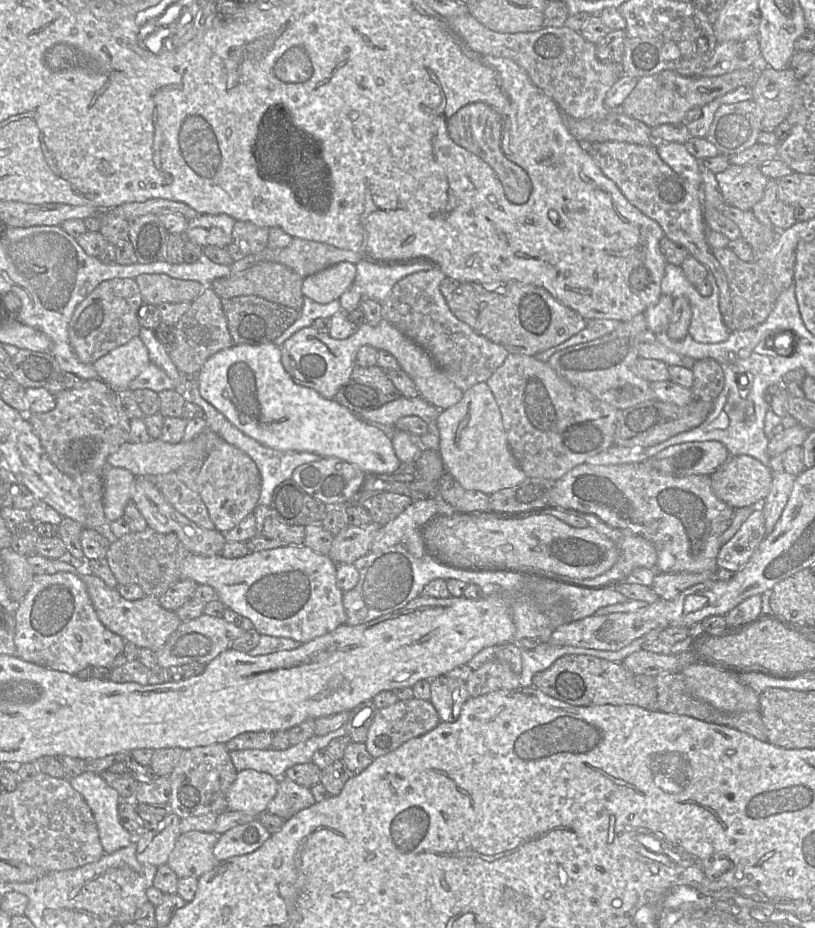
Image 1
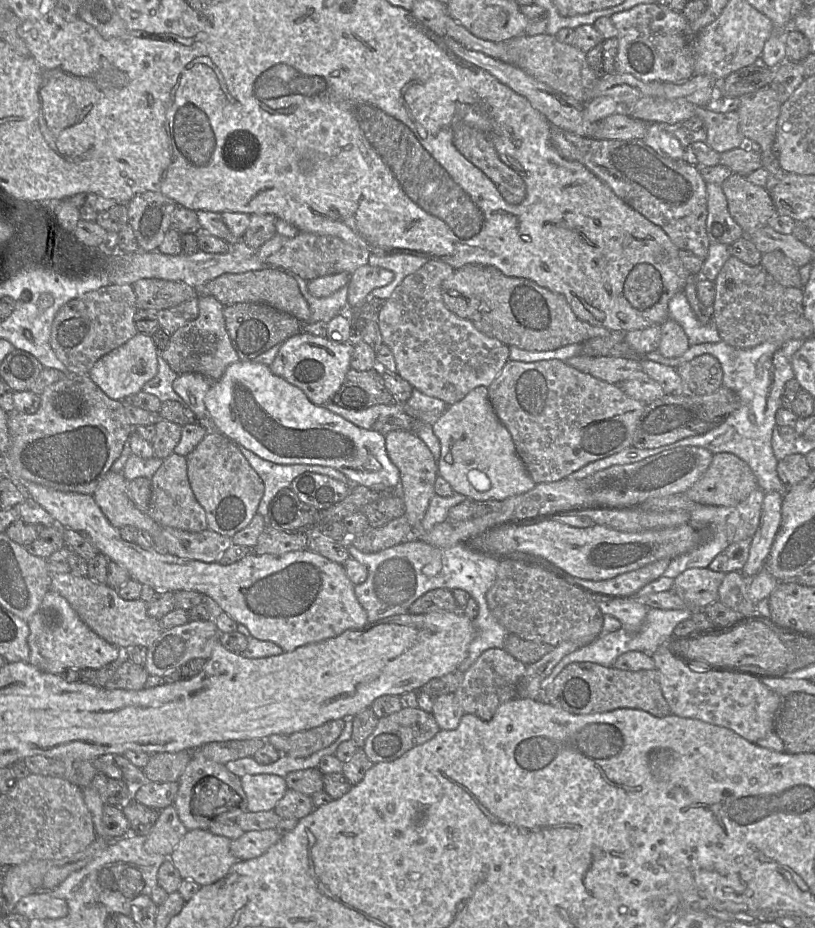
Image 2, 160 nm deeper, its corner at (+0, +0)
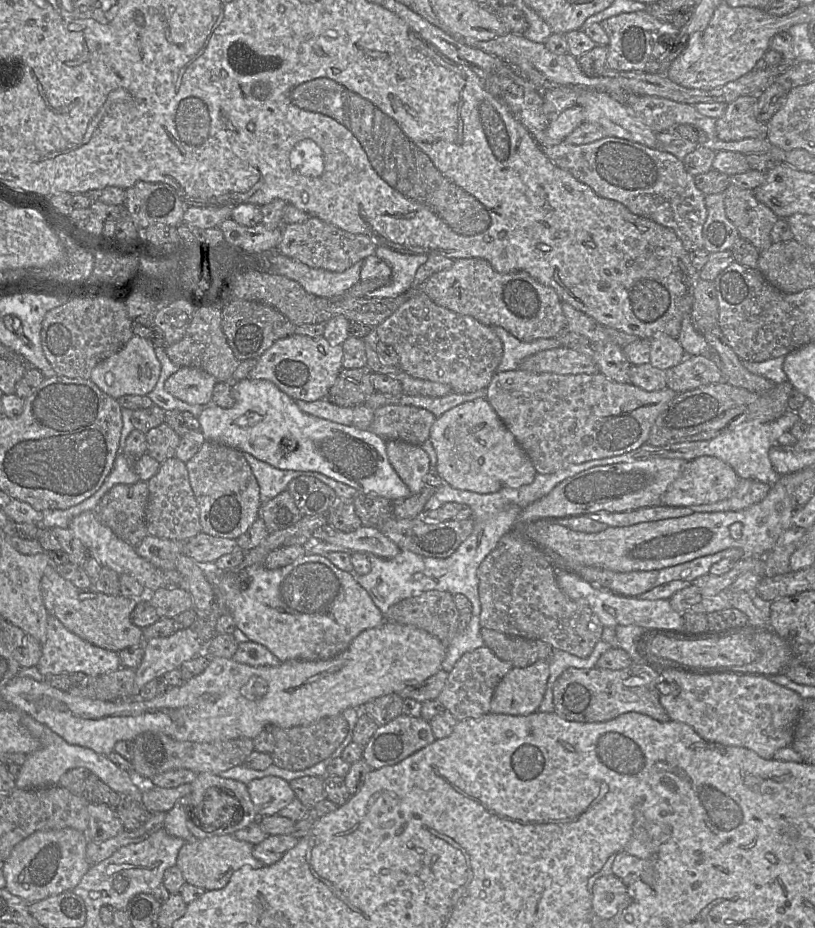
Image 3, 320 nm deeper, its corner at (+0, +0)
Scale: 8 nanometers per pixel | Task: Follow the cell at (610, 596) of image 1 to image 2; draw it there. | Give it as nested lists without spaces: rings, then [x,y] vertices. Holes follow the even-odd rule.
[[[594,594],[599,609],[603,615],[615,617],[622,624],[622,628],[628,632],[637,632],[643,624],[647,607],[633,597],[621,598]]]

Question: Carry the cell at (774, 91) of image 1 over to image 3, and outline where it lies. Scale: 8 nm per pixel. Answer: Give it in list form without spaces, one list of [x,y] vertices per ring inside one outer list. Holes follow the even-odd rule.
[[[748,95],[729,103],[725,114],[716,120],[716,137],[722,141],[766,139],[767,123],[756,118],[757,101],[757,96]]]

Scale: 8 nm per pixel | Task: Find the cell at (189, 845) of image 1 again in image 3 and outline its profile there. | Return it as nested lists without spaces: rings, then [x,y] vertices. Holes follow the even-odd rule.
[[[216,835],[204,839],[187,841],[179,850],[176,865],[181,870],[186,883],[201,887],[205,891],[225,887],[232,874],[241,867],[248,865],[254,869],[264,864],[253,856],[253,847],[249,842],[238,840],[233,835]]]

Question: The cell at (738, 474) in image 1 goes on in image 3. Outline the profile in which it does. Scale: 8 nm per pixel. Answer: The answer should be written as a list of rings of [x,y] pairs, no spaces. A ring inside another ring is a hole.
[[[702,456],[687,463],[681,475],[661,497],[660,504],[672,507],[713,504],[730,497],[739,479],[736,472],[727,463],[713,456]]]

